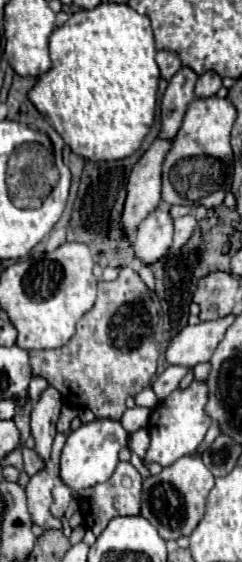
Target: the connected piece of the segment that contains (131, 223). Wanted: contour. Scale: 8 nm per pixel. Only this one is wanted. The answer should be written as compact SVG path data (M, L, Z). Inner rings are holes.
M154 140L154 144L146 150L146 154L132 168L128 180L128 196L124 204L124 212L120 224L124 224L124 236L132 236L140 226L144 216L152 212L160 204L160 172L162 160L170 150L170 142Z

